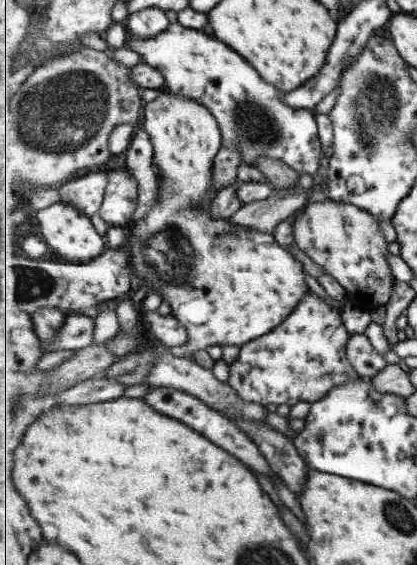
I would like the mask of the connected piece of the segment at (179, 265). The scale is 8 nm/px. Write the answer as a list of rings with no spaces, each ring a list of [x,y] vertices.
[[[166,88],[161,90],[161,94],[152,102],[145,104],[143,117],[140,121],[140,128],[147,130],[153,146],[154,151],[154,164],[159,168],[159,178],[161,178],[161,187],[158,190],[157,205],[153,207],[153,211],[149,213],[147,218],[134,222],[133,229],[130,235],[127,236],[124,245],[133,248],[133,277],[142,285],[147,284],[150,291],[158,292],[162,290],[164,294],[163,299],[167,299],[172,306],[173,315],[177,317],[188,330],[189,340],[186,342],[187,346],[173,347],[169,351],[170,354],[179,358],[191,359],[193,352],[198,350],[206,351],[209,346],[239,346],[247,345],[255,341],[259,337],[265,337],[271,330],[278,328],[279,324],[283,324],[294,310],[300,305],[300,302],[305,298],[309,291],[309,284],[305,278],[305,271],[303,271],[303,264],[283,246],[280,246],[275,240],[273,234],[257,230],[256,228],[249,228],[235,222],[230,222],[230,219],[213,219],[211,217],[211,210],[214,209],[214,201],[209,199],[208,194],[214,181],[214,158],[218,156],[218,152],[222,149],[223,138],[222,128],[219,126],[218,119],[211,114],[209,108],[203,106],[202,103],[195,102],[195,100],[179,98]]]

